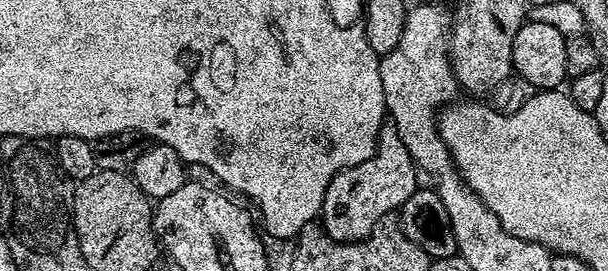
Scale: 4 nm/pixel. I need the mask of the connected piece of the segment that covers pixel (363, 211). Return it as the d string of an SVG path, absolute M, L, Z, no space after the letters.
M395 127L383 128L376 142L376 151L362 165L347 167L330 181L326 189L324 204L320 206L324 232L343 243L357 243L365 239L382 221L382 217L393 214L418 189L416 183L418 168L410 153L406 153L406 145L402 145L402 137L398 137Z

